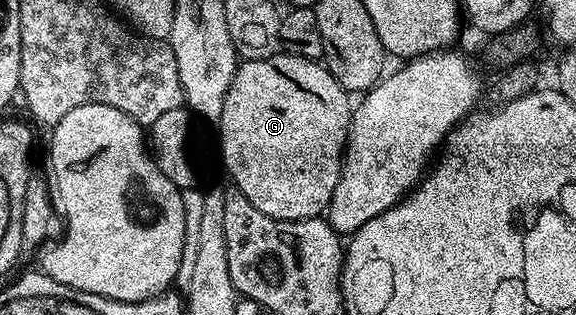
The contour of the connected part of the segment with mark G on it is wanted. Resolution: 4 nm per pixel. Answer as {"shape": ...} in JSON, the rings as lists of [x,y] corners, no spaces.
{"shape":[[[277,51],[272,57],[243,61],[236,68],[233,79],[229,83],[229,91],[225,95],[225,103],[221,107],[221,115],[217,122],[217,128],[219,128],[219,157],[223,160],[223,165],[227,168],[232,183],[235,184],[232,186],[241,195],[245,195],[245,199],[249,199],[249,203],[253,203],[253,207],[257,207],[257,211],[261,211],[261,215],[269,215],[269,219],[304,221],[310,217],[326,214],[333,199],[333,191],[337,187],[339,172],[343,169],[343,154],[347,147],[352,108],[353,101],[347,90],[341,87],[341,83],[337,83],[337,79],[333,79],[333,75],[327,70],[327,66],[319,61],[310,61],[290,51]]]}

